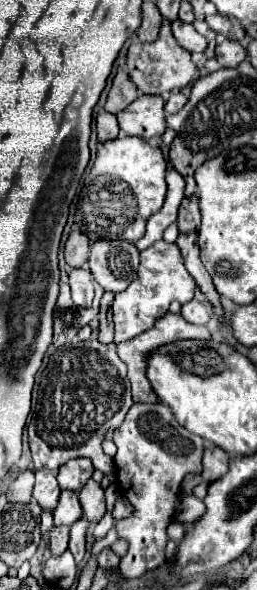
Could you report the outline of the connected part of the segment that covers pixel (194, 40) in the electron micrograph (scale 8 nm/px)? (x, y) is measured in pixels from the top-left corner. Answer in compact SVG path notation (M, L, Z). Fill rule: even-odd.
M177 19L171 23L171 27L173 27L175 39L181 43L183 49L187 49L189 53L203 53L205 51L207 39L203 35L199 35L193 25L187 25L187 23Z

